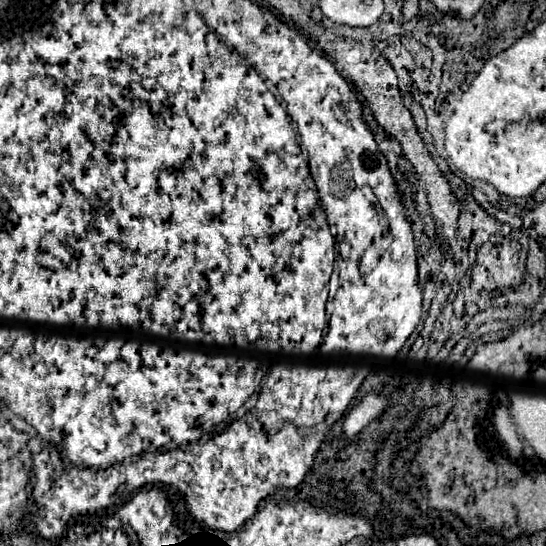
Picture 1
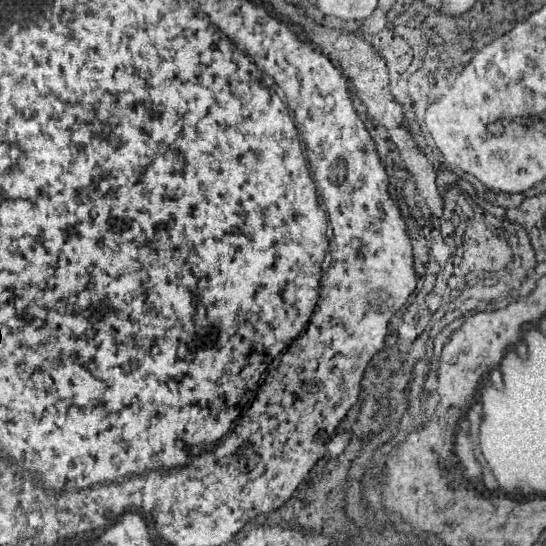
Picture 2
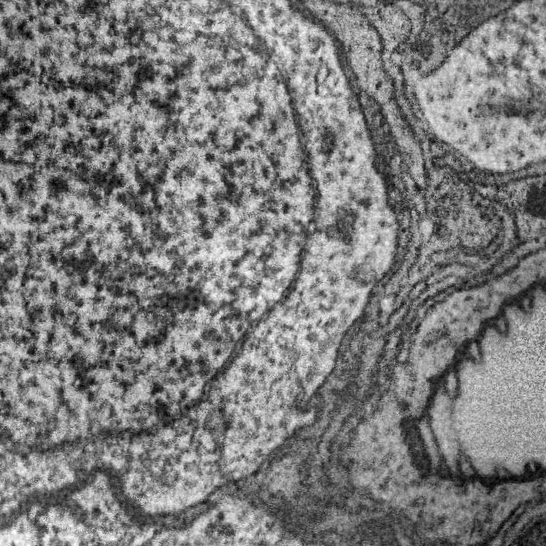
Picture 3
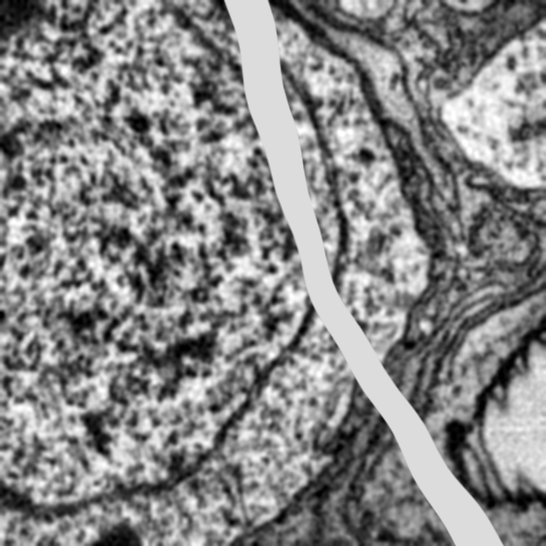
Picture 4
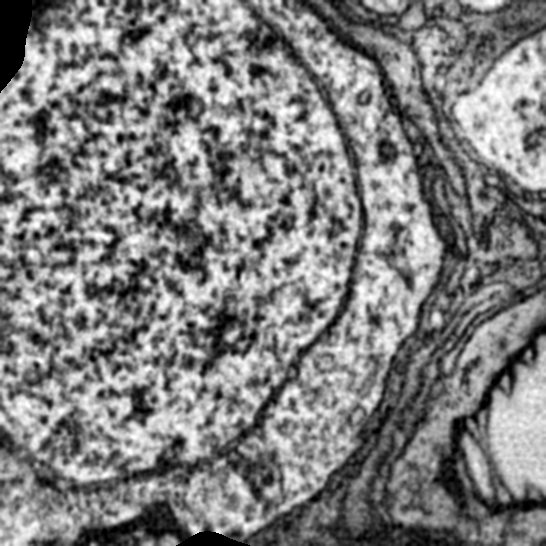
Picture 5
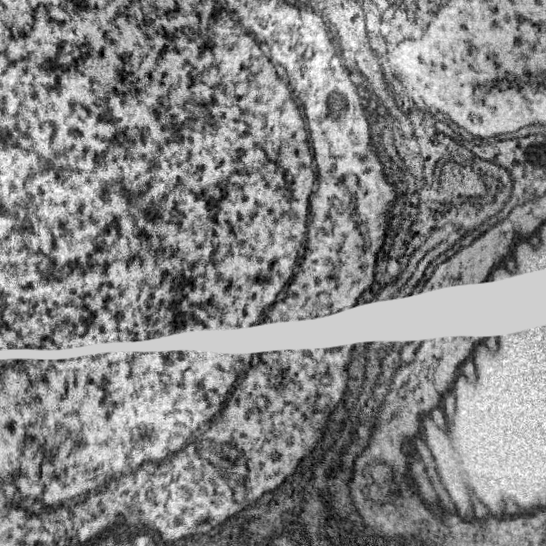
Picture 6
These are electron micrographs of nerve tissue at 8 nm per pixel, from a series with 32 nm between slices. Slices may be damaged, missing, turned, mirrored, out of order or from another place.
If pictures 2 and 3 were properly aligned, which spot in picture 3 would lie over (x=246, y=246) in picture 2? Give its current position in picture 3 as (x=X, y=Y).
(x=233, y=210)

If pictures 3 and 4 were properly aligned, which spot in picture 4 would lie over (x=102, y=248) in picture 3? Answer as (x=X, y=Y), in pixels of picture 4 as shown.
(x=112, y=302)

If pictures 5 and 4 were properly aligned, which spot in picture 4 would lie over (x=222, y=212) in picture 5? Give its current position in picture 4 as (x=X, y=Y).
(x=176, y=236)

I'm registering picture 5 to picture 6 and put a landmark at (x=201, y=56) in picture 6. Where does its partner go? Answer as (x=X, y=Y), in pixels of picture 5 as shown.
(x=253, y=82)

